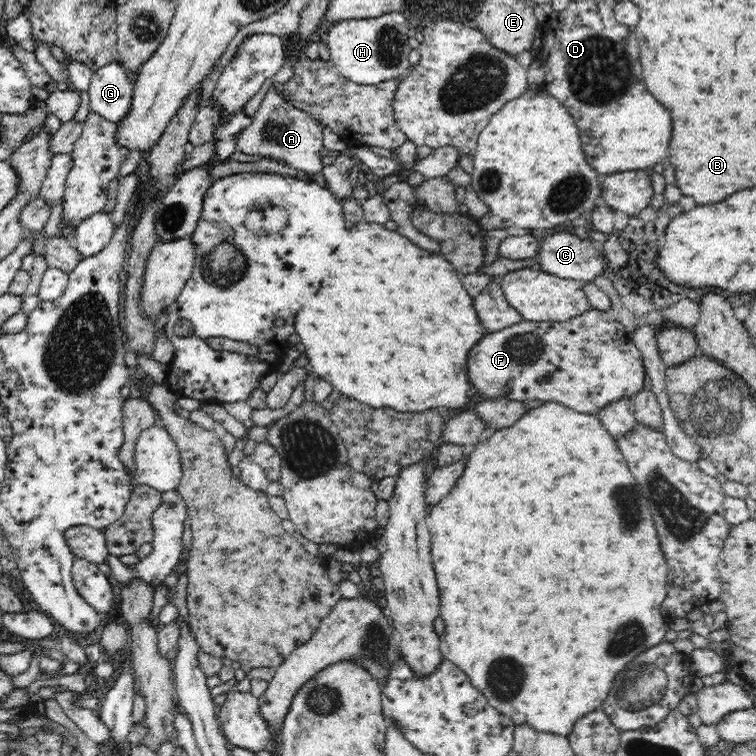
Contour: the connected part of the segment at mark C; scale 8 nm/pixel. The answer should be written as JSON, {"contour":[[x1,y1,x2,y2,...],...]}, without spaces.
{"contour":[[568,229,548,235,544,241,540,242,540,248,534,257,537,268,546,274,584,283,591,282,599,274,606,272,606,263,602,261,600,245,592,240,583,241,575,233,569,233]]}

